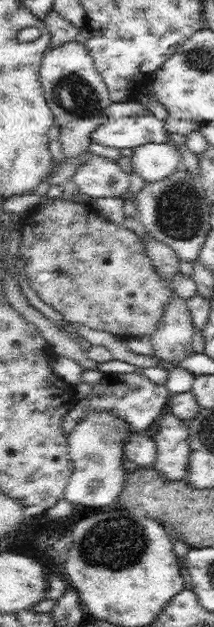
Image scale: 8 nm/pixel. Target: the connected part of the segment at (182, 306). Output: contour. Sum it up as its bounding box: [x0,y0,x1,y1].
[152,293,197,362]

